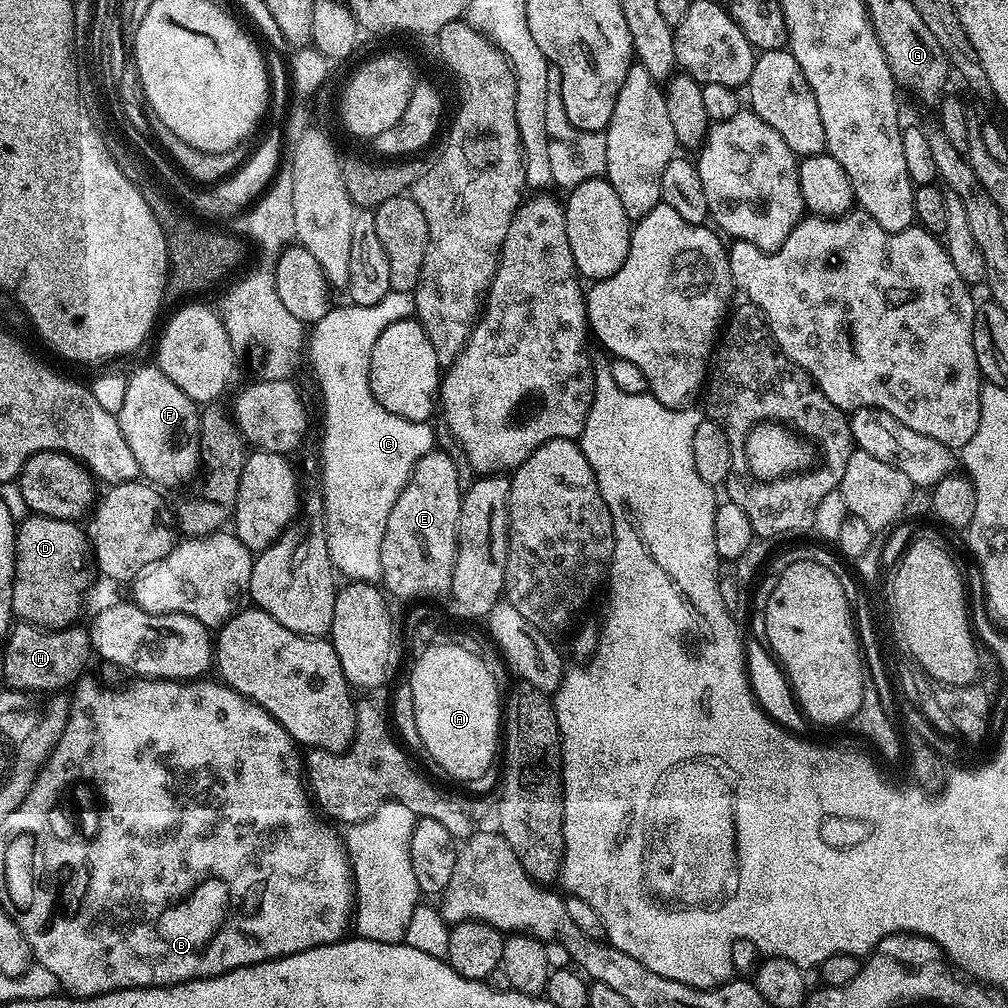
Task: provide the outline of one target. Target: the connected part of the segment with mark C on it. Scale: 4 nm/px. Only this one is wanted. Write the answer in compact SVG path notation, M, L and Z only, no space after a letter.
M388 292L382 302L374 306L352 304L348 308L331 307L317 324L311 325L306 340L306 356L320 371L320 384L324 387L324 438L321 440L320 458L323 461L320 476L324 482L324 533L328 535L328 549L333 569L349 581L379 581L382 577L382 538L386 538L386 522L390 512L412 477L416 463L437 447L436 432L431 423L423 420L398 418L374 398L370 390L370 354L378 334L399 320L416 315L416 298L410 292Z

